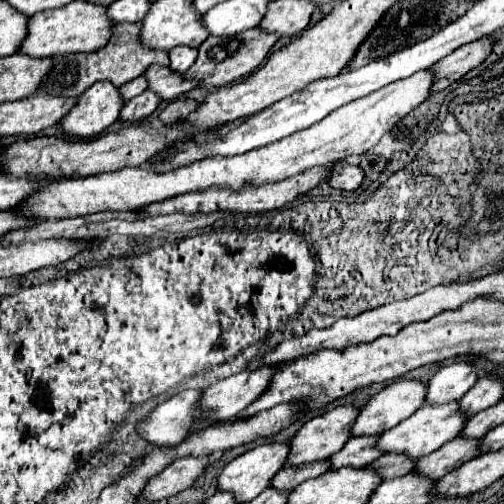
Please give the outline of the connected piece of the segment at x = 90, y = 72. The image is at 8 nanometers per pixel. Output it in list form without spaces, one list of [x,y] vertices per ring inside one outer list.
[[[137,23],[113,25],[111,37],[105,47],[101,47],[93,53],[55,57],[51,71],[45,75],[37,93],[57,95],[57,97],[79,97],[87,87],[91,87],[97,81],[111,81],[113,85],[121,87],[129,81],[141,77],[141,73],[153,63],[167,65],[169,57],[167,57],[167,53],[149,53],[149,49],[141,49],[141,45],[137,45]]]

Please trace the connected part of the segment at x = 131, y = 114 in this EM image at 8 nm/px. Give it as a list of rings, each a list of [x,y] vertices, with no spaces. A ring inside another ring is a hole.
[[[145,91],[139,97],[133,97],[131,101],[127,101],[123,105],[117,121],[119,123],[139,123],[139,121],[143,121],[145,117],[149,117],[155,111],[155,107],[159,105],[159,101],[161,99],[155,93]]]

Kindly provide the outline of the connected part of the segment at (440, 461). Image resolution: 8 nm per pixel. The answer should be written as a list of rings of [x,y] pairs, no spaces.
[[[449,441],[441,449],[417,459],[415,469],[411,473],[427,477],[431,481],[441,479],[445,473],[457,469],[465,461],[473,459],[477,453],[477,441]]]

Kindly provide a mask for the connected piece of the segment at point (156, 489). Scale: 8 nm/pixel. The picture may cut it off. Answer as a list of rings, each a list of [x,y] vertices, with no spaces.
[[[185,457],[173,461],[169,467],[163,469],[163,473],[149,481],[149,487],[145,487],[143,497],[157,501],[189,489],[191,485],[195,485],[193,481],[197,481],[205,473],[207,463],[209,457]]]

